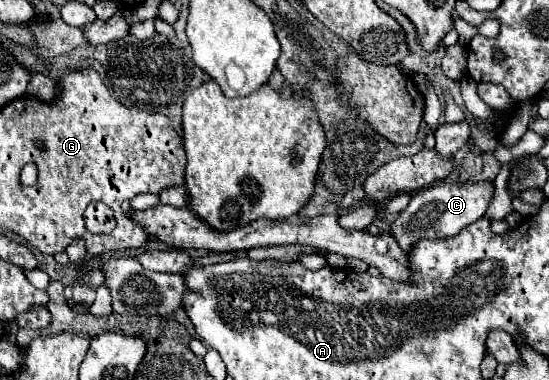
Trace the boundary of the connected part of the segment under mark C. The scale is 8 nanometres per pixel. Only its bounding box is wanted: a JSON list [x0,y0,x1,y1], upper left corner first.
[391,181,493,251]

